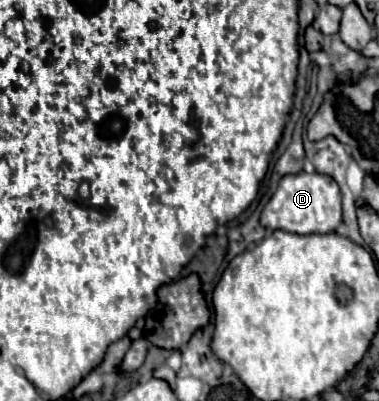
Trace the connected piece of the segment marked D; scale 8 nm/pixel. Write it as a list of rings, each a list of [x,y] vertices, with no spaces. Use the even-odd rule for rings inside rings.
[[[293,173],[279,181],[277,191],[265,205],[261,213],[261,225],[265,229],[283,229],[289,233],[309,235],[309,233],[331,233],[341,223],[341,191],[337,181],[321,173]]]

